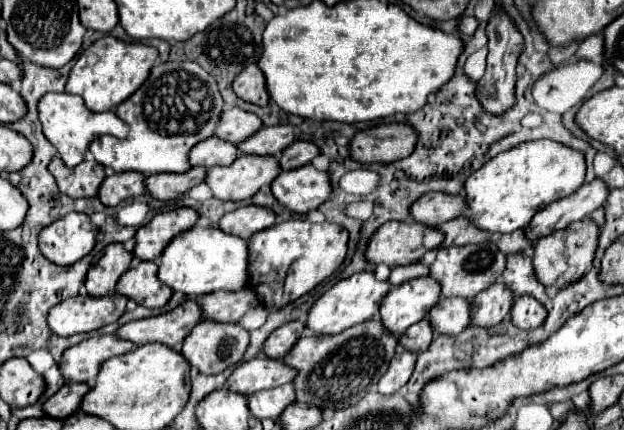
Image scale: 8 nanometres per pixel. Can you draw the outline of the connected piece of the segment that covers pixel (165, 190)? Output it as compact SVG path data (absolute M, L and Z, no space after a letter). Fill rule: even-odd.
M193 167L191 171L181 173L181 175L179 173L157 173L157 175L147 177L145 183L147 183L151 197L167 201L167 199L175 199L175 197L187 193L191 187L203 183L205 173L207 173L207 169Z

